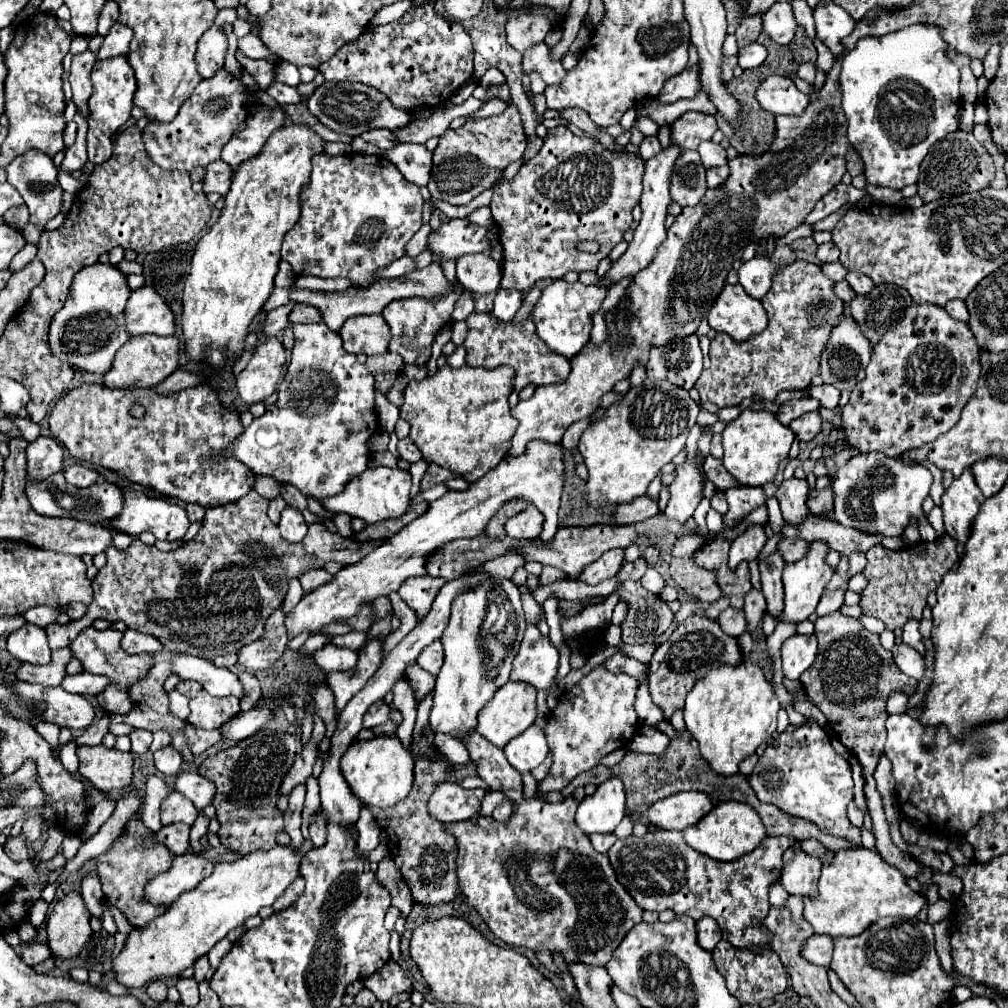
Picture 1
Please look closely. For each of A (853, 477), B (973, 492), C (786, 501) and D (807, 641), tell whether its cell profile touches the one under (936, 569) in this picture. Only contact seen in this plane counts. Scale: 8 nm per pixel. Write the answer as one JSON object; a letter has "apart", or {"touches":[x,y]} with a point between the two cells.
{"A":{"touches":[930,540]},"B":{"touches":[952,537]},"C":"apart","D":"apart"}

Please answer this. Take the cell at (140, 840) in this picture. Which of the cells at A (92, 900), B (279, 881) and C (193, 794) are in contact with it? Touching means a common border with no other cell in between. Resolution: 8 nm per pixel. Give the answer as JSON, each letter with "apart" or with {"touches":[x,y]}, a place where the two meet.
{"A":{"touches":[100,883]},"B":{"touches":[153,918]},"C":"apart"}

